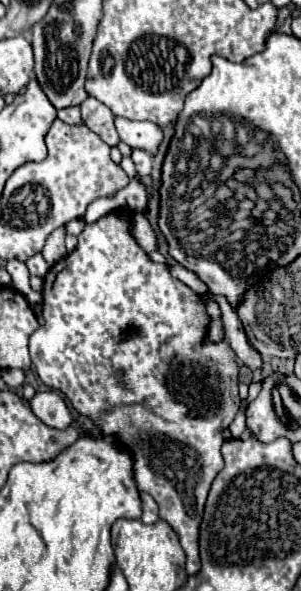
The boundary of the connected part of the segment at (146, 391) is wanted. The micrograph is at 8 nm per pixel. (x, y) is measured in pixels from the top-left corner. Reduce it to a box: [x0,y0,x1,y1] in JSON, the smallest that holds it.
[29,209,241,575]

